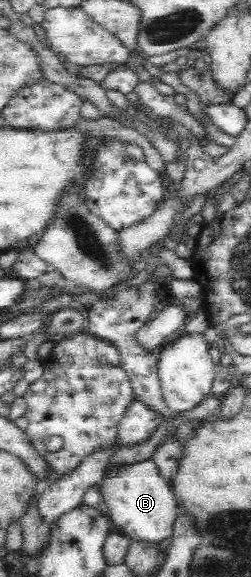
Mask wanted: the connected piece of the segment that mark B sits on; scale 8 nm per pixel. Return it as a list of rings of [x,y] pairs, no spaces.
[[[152,459],[136,463],[132,466],[123,466],[119,470],[111,470],[108,476],[99,483],[101,498],[106,503],[108,519],[113,521],[115,527],[121,529],[121,534],[135,541],[151,541],[160,543],[163,539],[171,537],[176,517],[179,515],[178,503],[173,490],[159,474],[159,468]]]

